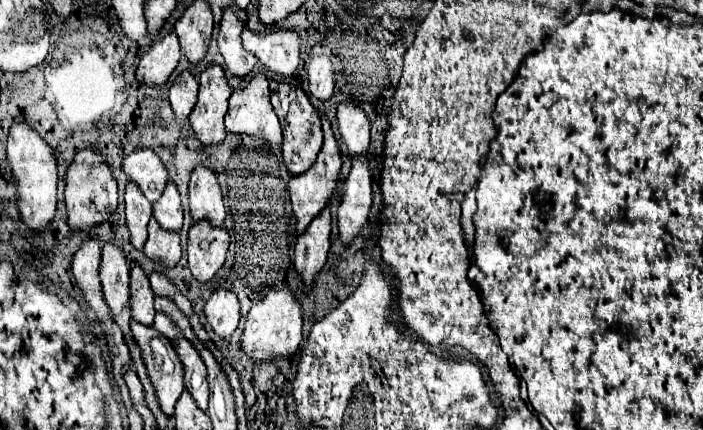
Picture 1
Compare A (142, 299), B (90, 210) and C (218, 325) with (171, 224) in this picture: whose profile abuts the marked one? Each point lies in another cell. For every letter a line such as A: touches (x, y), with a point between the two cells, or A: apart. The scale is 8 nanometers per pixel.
A: apart
B: apart
C: apart

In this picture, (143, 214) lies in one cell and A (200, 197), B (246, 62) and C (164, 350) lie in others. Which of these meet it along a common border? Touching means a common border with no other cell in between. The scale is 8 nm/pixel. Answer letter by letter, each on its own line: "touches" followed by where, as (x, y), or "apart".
A: apart
B: apart
C: apart

